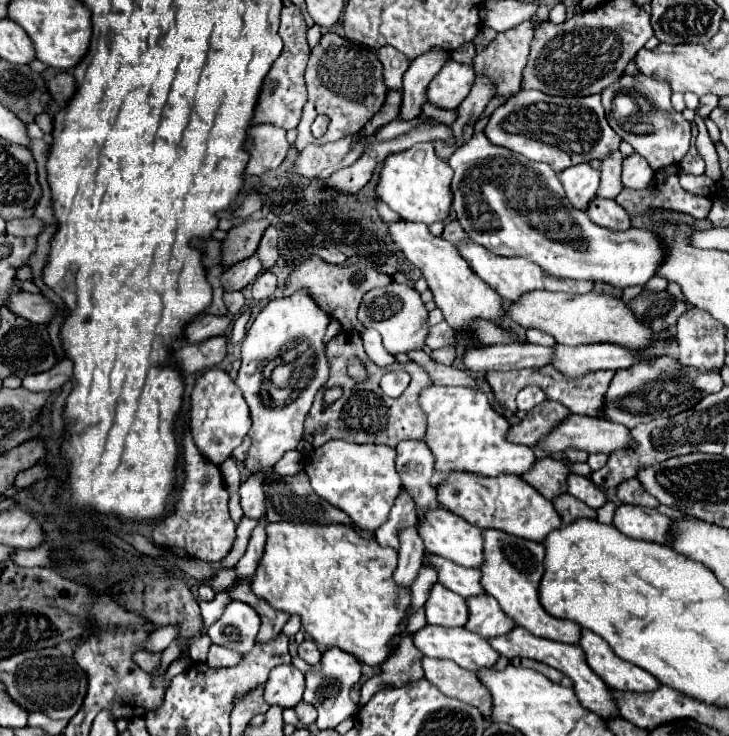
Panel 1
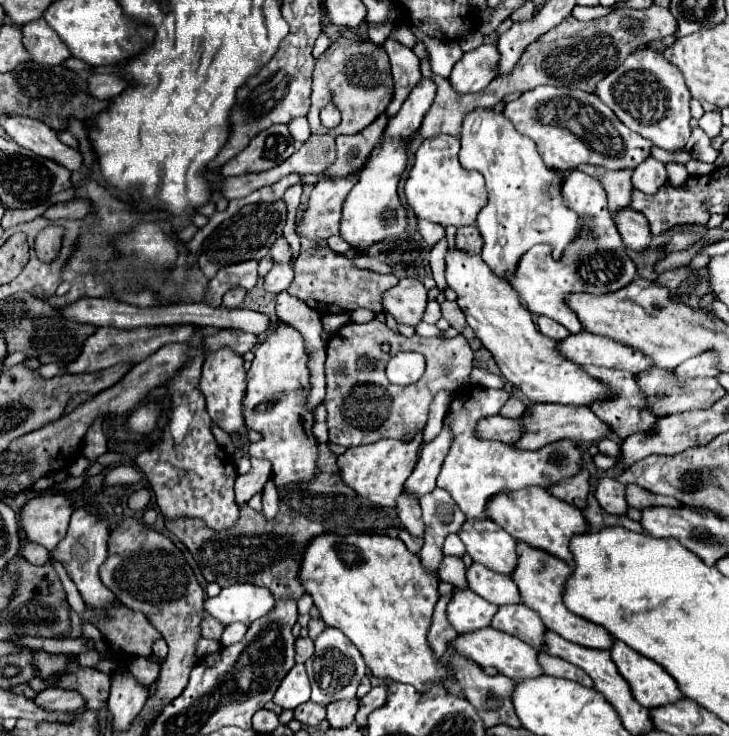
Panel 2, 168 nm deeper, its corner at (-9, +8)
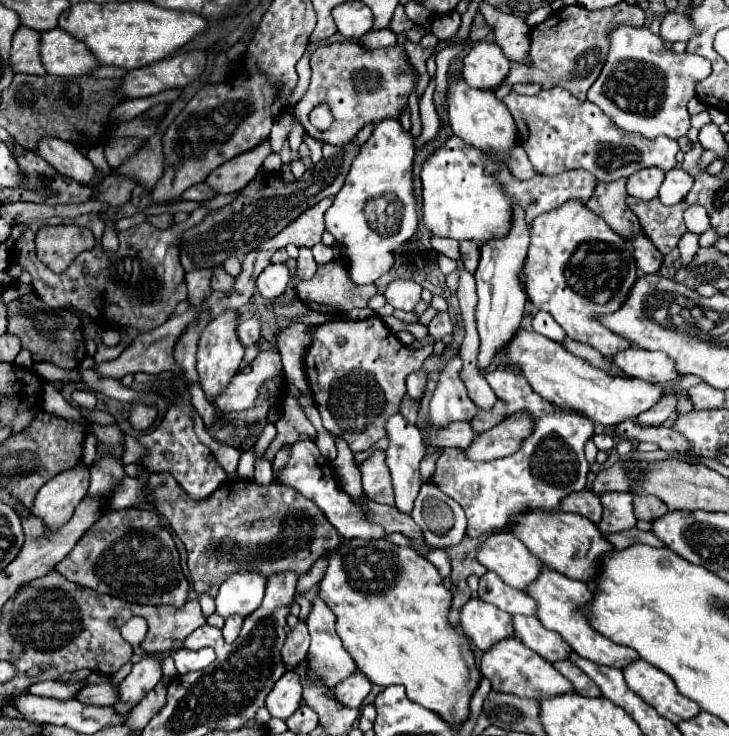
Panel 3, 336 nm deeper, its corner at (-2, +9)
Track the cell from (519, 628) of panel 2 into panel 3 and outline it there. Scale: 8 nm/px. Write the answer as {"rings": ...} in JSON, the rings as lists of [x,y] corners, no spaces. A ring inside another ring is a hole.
{"rings":[[[516,615],[514,617],[514,631],[516,637],[526,643],[532,651],[536,651],[546,661],[564,661],[572,653],[570,645],[562,641],[562,637],[554,631],[548,631],[536,617]]]}

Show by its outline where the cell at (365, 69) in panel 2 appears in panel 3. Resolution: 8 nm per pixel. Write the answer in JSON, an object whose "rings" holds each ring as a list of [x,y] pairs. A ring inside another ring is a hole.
{"rings":[[[352,41],[320,45],[310,57],[310,69],[310,87],[296,105],[294,117],[304,125],[310,137],[330,145],[350,143],[356,133],[368,123],[378,123],[382,119],[400,119],[402,109],[406,109],[408,105],[408,95],[414,89],[414,73],[402,45],[374,51],[368,51]],[[322,103],[330,107],[330,113],[334,117],[332,125],[326,131],[316,129],[308,121],[310,111]]]}

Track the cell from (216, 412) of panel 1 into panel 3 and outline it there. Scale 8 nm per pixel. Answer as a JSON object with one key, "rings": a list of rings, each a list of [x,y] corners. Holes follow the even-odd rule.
{"rings":[[[230,309],[226,313],[220,313],[216,319],[212,319],[206,329],[200,333],[198,339],[198,373],[200,373],[200,385],[206,391],[208,401],[212,401],[218,393],[222,393],[226,389],[226,385],[230,383],[230,379],[236,375],[240,361],[244,357],[244,347],[238,341],[236,335],[236,327],[238,327],[238,311]]]}

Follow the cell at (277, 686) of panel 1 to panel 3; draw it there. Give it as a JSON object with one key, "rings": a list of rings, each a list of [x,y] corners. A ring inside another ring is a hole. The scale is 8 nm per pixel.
{"rings":[[[286,671],[266,697],[266,707],[272,717],[288,719],[300,707],[300,703],[302,703],[300,677],[294,671]]]}

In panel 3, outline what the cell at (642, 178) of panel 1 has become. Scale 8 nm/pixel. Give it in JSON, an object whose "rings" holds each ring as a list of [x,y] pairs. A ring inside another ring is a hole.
{"rings":[[[652,167],[652,169],[642,169],[634,175],[630,175],[628,183],[626,183],[626,189],[628,189],[628,195],[632,197],[638,197],[642,201],[650,201],[658,195],[658,189],[664,181],[664,171],[658,169],[658,167]]]}

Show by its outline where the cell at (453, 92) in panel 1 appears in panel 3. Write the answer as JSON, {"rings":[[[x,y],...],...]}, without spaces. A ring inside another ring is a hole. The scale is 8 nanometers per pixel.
{"rings":[[[478,41],[464,59],[462,75],[470,87],[496,89],[510,73],[510,61],[494,41]]]}

